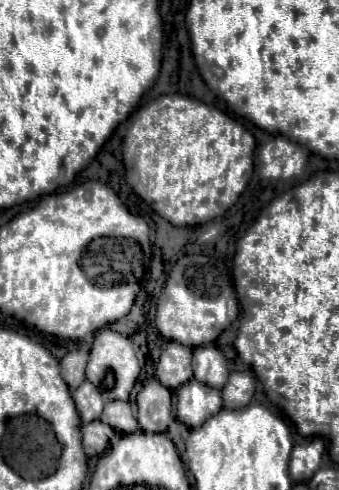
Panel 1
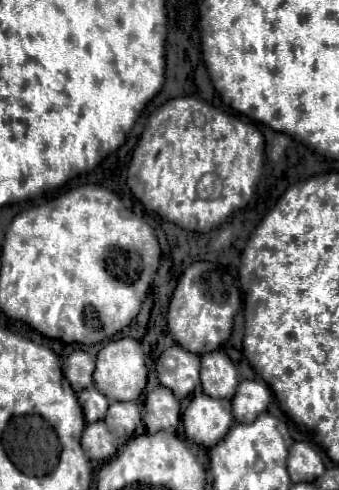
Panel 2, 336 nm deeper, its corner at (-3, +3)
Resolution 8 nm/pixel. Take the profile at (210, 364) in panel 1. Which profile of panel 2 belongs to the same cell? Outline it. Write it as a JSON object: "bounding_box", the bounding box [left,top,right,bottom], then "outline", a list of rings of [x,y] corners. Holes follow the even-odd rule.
{"bounding_box":[201,353,239,399],"outline":[[[205,353],[201,357],[201,383],[209,397],[231,399],[239,385],[239,373],[233,361],[221,353]]]}

